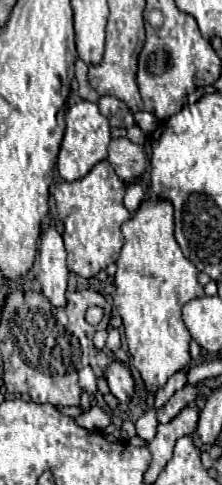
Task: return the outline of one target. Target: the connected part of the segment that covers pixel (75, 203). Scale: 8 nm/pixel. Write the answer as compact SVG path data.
M100 161L86 177L78 181L62 181L56 185L54 199L58 215L64 223L64 245L68 253L68 267L80 277L94 277L108 263L118 259L124 245L120 227L124 221L132 219L132 213L124 207L122 199L126 193L126 183L112 171L108 161Z

